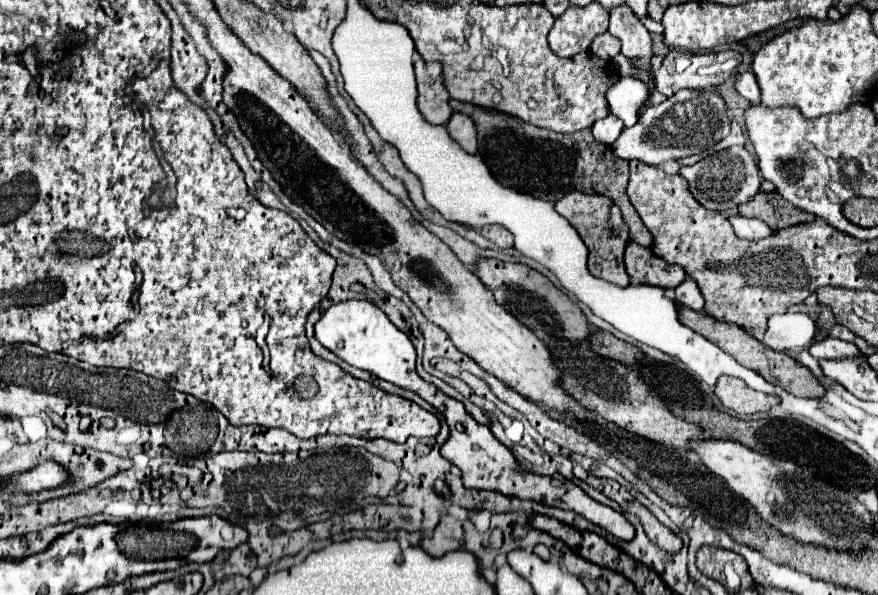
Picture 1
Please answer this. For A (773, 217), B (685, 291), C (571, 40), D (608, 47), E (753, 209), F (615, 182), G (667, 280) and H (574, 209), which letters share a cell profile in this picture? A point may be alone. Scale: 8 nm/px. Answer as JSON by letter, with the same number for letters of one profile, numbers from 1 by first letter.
{"A":1,"B":2,"C":3,"D":4,"E":1,"F":5,"G":6,"H":7}

